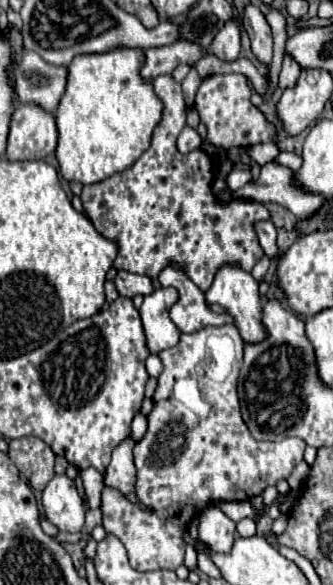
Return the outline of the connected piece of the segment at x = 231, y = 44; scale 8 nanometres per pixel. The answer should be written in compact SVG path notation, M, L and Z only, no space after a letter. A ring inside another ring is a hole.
M231 18L225 22L225 26L217 32L211 52L223 60L235 60L241 50L241 20Z

